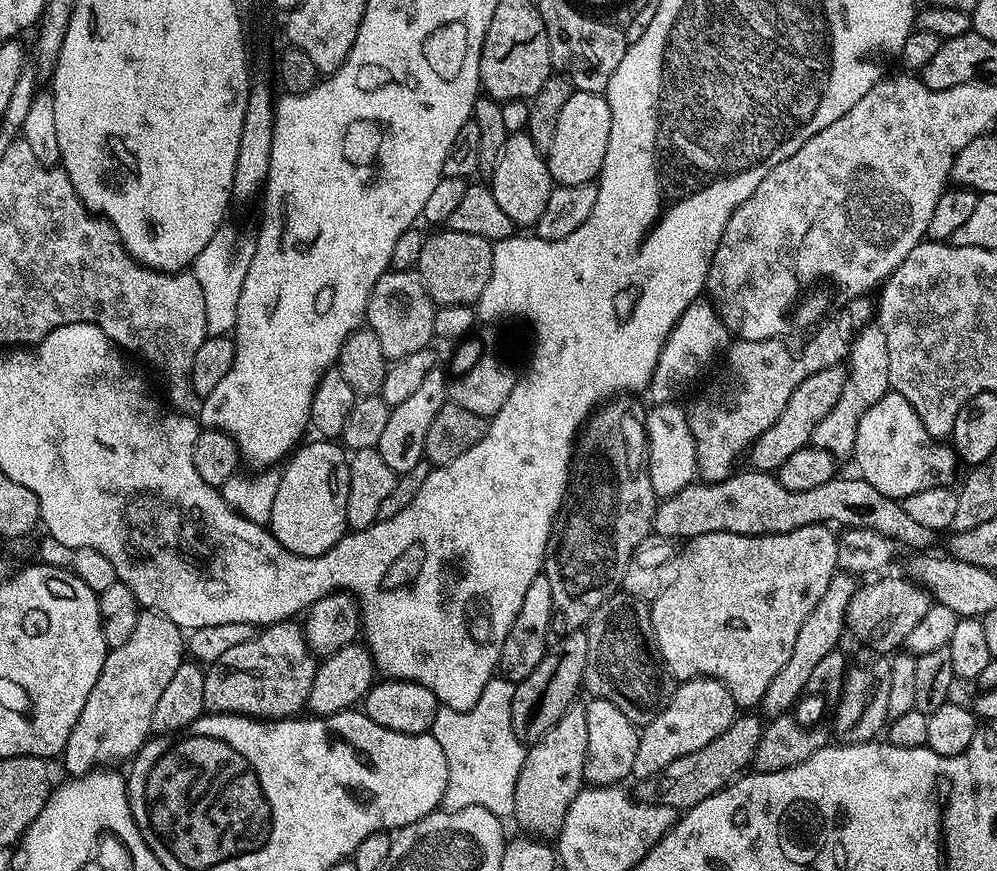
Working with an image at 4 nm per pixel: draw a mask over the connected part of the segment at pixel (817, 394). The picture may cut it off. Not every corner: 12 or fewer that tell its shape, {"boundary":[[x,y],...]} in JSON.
{"boundary":[[847,367],[806,378],[750,447],[774,472],[812,441],[838,402]]}

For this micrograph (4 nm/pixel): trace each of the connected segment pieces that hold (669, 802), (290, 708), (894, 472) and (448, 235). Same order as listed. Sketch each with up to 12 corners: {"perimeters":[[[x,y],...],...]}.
{"perimeters":[[[737,715],[701,750],[637,781],[636,799],[685,812],[751,765],[765,721]],[[289,618],[207,665],[204,707],[305,711],[318,660]],[[891,390],[862,414],[860,479],[899,501],[958,465]],[[436,230],[418,271],[433,304],[486,290],[493,241]]]}

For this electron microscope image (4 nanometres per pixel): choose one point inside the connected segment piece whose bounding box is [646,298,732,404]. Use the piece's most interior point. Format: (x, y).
(698, 337)

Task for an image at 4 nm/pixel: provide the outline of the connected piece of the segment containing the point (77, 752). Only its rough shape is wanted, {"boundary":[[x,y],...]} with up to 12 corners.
{"boundary":[[158,611],[111,649],[62,753],[69,777],[148,743],[185,663]]}

